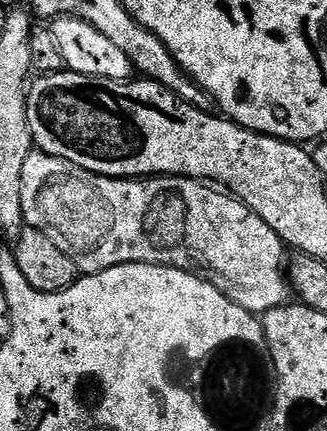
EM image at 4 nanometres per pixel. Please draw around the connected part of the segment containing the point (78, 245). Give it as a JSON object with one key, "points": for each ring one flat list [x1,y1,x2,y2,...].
{"points":[[33,152,26,160,26,168,24,169,22,212,25,223,31,229,42,232,42,236,50,236,50,241,62,252,66,252,66,256,70,256,70,260,74,260,77,271,84,276,97,274,106,268,114,268,122,264,154,264,155,266,178,268,185,270,187,274,199,274,201,278,214,284,214,288,218,288,218,292,222,292,222,296,226,296,234,304,241,306,243,310,249,310,257,316,263,316,267,310,285,305,290,298,290,282,286,277,286,258,284,262,286,247,284,241,278,236,278,232,274,232,274,228,270,228,270,224,266,224,266,220,262,220,262,216,255,214,239,198,233,198,223,189,194,178,169,178,167,176,158,178,107,178,106,176,98,176,94,172,86,172,61,158]]}

